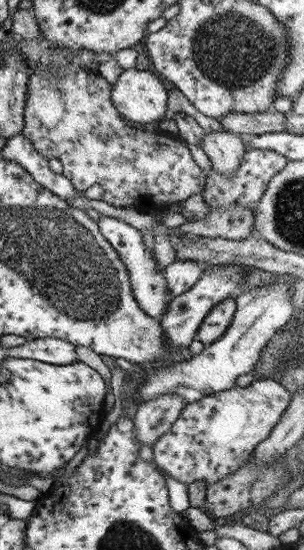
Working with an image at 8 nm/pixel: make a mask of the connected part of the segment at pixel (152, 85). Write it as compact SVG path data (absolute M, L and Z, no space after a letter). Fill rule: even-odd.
M126 69L111 85L110 100L122 118L145 124L164 120L168 95L161 78L149 69Z

